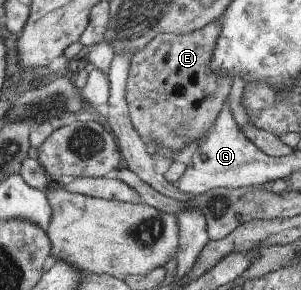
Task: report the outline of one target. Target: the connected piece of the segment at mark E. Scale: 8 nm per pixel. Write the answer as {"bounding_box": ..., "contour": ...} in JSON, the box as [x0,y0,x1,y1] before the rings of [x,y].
{"bounding_box":[125,20,232,154],"contour":[[[214,20],[181,36],[156,34],[143,50],[132,56],[125,100],[131,124],[149,149],[150,145],[161,144],[177,154],[191,144],[202,142],[215,124],[232,85],[229,76],[221,76],[209,66],[219,32],[221,26]]]}

